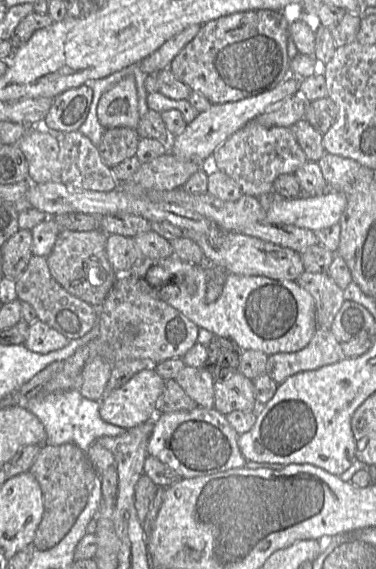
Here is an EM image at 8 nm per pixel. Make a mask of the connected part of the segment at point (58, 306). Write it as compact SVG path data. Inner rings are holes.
M33 255L20 277L16 280L17 298L29 303L38 320L46 323L67 339L75 340L88 333L98 321L98 308L69 294L51 275L47 257Z

